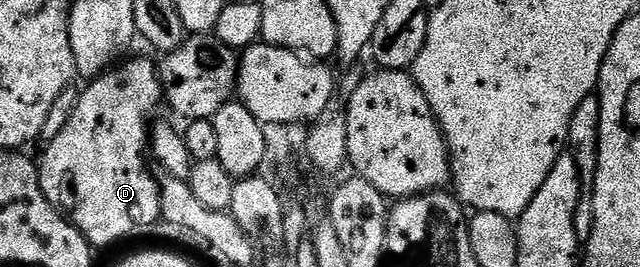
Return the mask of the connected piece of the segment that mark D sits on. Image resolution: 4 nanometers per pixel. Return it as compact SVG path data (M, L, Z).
M145 57L128 61L88 82L89 90L81 93L71 119L67 119L67 127L63 127L63 131L44 146L45 154L39 160L41 190L93 247L125 241L140 229L149 229L161 221L161 186L145 162L145 153L147 157L151 145L153 112L163 105L161 74L158 66L152 65Z

